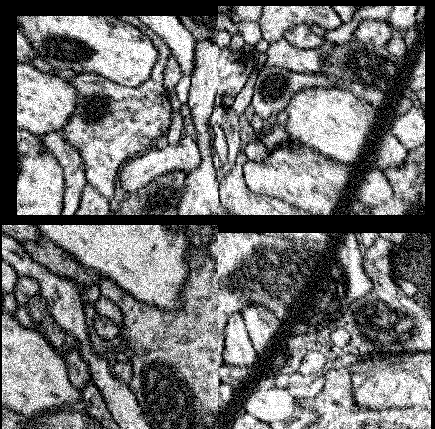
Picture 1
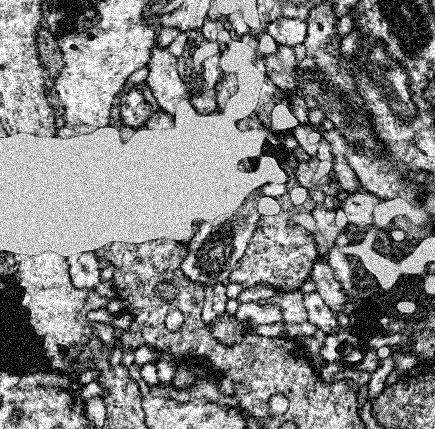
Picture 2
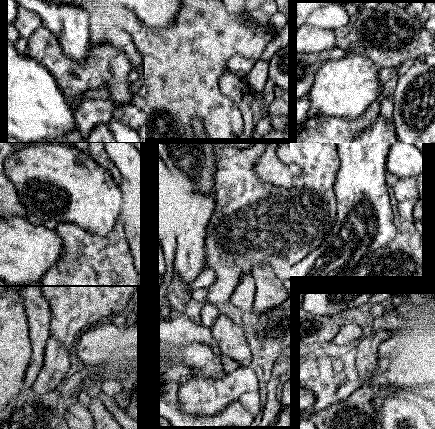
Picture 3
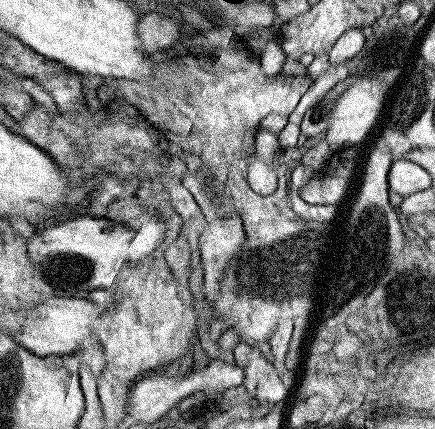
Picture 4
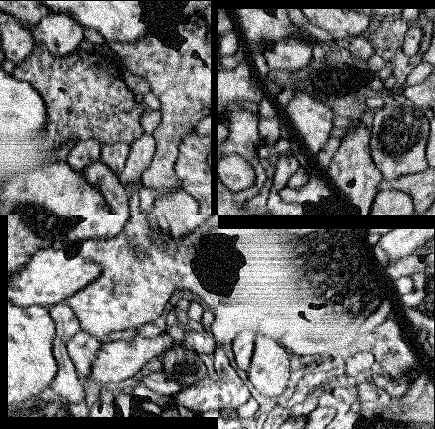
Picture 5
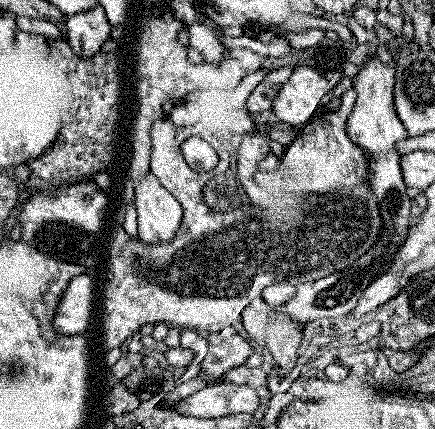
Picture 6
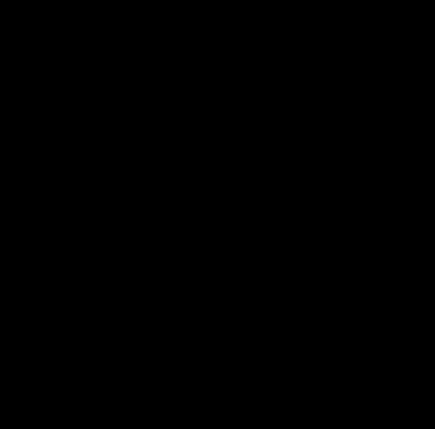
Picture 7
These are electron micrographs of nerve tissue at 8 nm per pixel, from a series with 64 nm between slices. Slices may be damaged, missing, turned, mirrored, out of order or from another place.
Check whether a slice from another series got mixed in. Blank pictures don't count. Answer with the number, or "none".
2

